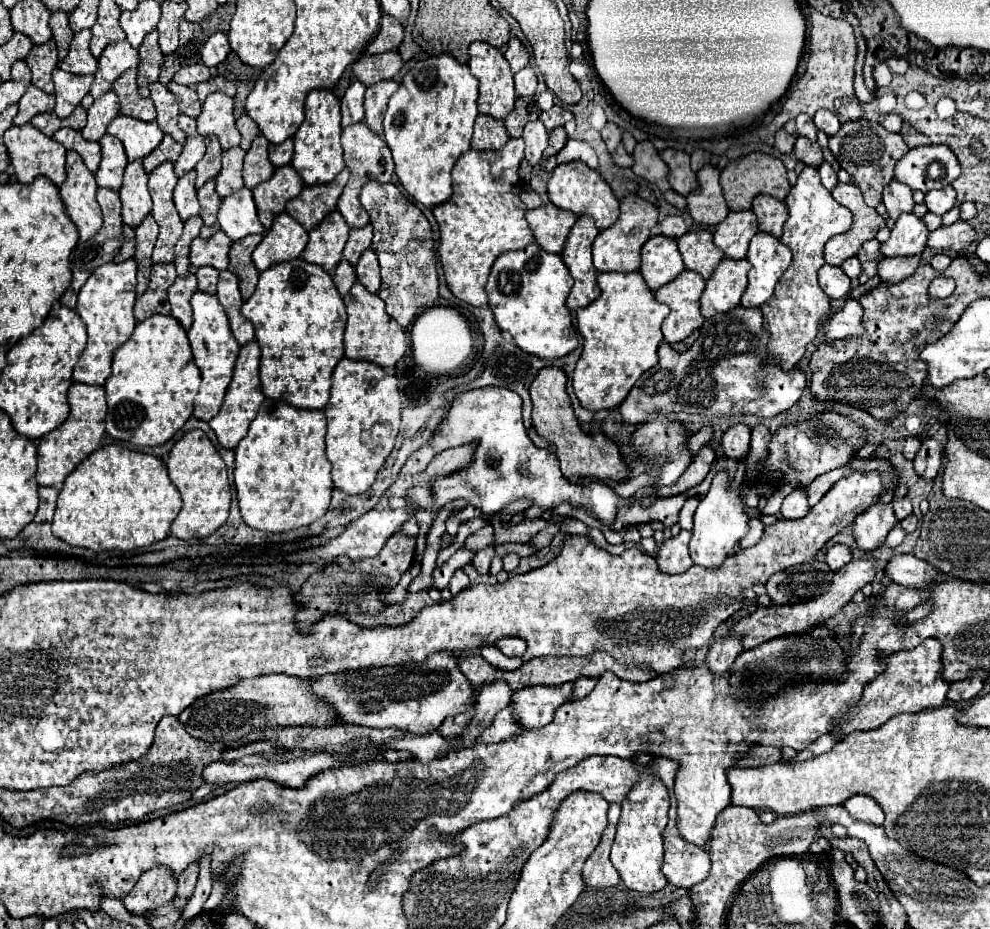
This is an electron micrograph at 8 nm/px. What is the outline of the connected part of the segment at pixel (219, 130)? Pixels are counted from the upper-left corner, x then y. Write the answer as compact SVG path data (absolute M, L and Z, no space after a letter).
M211 93L203 103L203 111L197 117L197 131L201 135L215 135L223 149L237 147L241 135L235 127L233 99L223 93Z

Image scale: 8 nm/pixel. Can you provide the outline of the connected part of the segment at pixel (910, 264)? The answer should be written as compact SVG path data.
M895 257L895 259L881 259L879 263L879 277L881 281L903 281L905 277L913 275L915 269L919 267L921 257Z

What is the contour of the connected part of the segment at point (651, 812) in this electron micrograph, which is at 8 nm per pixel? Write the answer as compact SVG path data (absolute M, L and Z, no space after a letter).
M635 753L631 761L639 767L639 779L623 799L621 807L621 819L617 825L615 841L611 847L611 863L619 871L621 881L625 883L627 889L639 891L639 893L655 893L661 891L667 885L665 875L661 873L663 865L663 829L667 825L667 809L669 809L669 793L663 781L659 777L649 775L645 767L653 761L655 757L649 753Z

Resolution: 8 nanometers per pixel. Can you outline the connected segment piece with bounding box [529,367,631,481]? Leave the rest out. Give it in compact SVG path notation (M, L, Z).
M543 367L535 375L535 379L529 387L529 393L533 399L533 425L543 439L547 439L549 443L553 443L557 447L557 459L559 459L563 477L579 475L579 477L625 481L629 477L631 469L629 469L627 461L623 459L617 443L603 433L595 433L595 435L583 433L583 429L579 427L579 421L573 413L571 399L565 391L565 381L567 381L567 377L559 367Z

